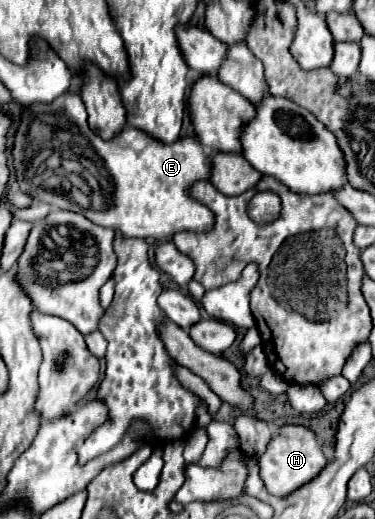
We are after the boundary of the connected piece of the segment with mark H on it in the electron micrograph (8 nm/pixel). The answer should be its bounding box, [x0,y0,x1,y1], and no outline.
[257,424,327,496]

